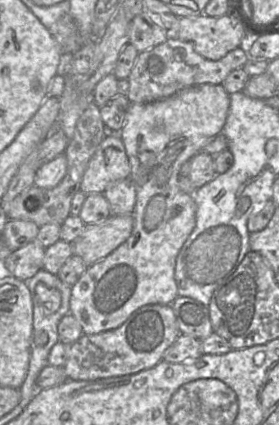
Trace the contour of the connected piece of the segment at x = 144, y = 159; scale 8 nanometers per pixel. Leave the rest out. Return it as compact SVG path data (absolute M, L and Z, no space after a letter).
M221 84L192 86L154 102L130 103L119 135L130 162L130 179L136 189L133 229L124 243L105 258L88 266L72 285L69 314L80 323L83 334L115 329L140 307L148 304L170 305L179 296L174 278L176 257L195 227L197 211L194 195L180 189L180 168L222 132L229 107L230 95Z

